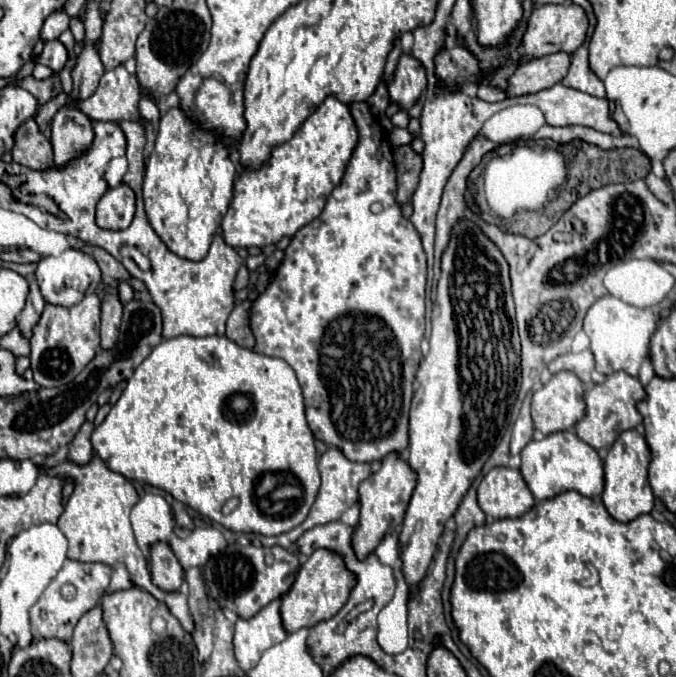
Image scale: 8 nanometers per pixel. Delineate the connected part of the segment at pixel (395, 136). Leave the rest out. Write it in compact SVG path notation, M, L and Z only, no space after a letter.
M393 128L391 134L389 134L389 138L391 138L391 144L393 144L393 146L403 146L403 144L411 144L411 140L413 140L415 136L409 134L409 132L403 130L403 128Z

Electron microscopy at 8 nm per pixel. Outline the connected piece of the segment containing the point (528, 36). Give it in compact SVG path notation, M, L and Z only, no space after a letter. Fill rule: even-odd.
M565 2L565 4L545 4L545 6L535 6L531 20L527 24L527 32L523 36L523 44L519 46L519 54L523 60L533 60L533 58L541 58L553 52L569 52L573 54L587 36L587 28L589 28L589 18L585 14L585 10L573 2Z

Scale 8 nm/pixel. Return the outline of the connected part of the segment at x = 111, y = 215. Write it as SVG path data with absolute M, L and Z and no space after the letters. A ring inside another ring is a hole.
M119 184L103 194L97 204L95 222L103 230L125 230L135 214L135 194L127 184Z

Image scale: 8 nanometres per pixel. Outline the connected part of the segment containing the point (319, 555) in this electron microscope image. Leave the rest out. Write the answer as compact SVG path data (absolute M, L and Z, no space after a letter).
M317 548L317 552L313 552L307 558L307 562L299 568L295 584L283 596L281 618L285 630L295 632L303 626L315 626L321 620L333 618L343 608L345 600L349 600L349 592L353 590L355 582L357 576L353 576L353 572L347 570L341 554L329 552L327 548Z

